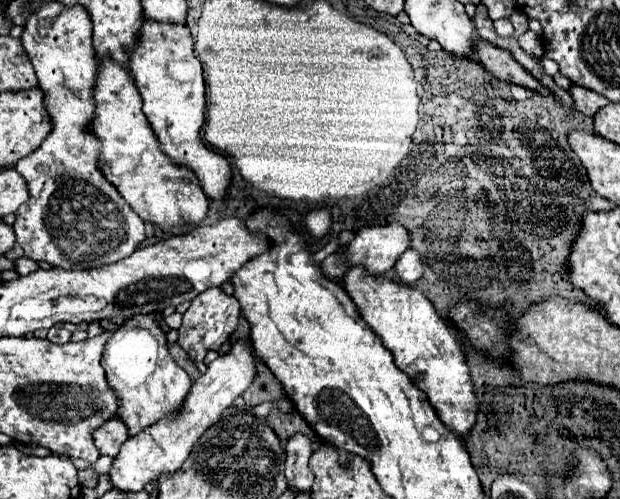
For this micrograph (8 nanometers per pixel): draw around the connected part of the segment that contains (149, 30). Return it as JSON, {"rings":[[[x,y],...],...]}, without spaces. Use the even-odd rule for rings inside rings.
{"rings":[[[144,20],[140,42],[130,58],[130,74],[144,100],[144,114],[160,142],[160,150],[176,164],[190,168],[210,200],[226,200],[232,184],[232,166],[224,154],[216,152],[200,138],[206,104],[204,76],[192,52],[188,26],[150,24],[150,20]]]}

